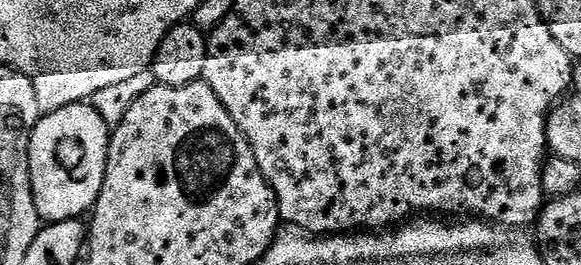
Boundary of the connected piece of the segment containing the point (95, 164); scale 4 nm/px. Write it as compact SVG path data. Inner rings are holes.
M86 101L40 117L31 133L29 172L35 207L44 223L82 219L94 207L105 180L108 141L109 128Z

